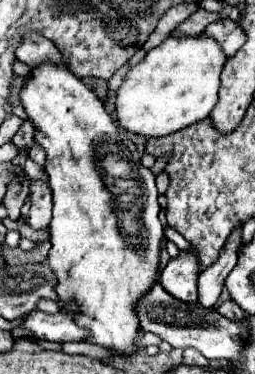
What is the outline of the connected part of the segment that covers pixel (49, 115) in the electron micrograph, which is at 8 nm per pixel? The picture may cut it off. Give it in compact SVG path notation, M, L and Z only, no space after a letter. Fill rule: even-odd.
M44 61L42 65L34 67L30 71L30 75L26 77L22 89L20 89L20 101L22 101L22 107L24 107L26 115L28 115L28 119L34 125L34 143L38 143L46 151L46 173L48 173L50 187L52 187L52 193L54 193L54 213L52 213L52 223L50 223L50 233L52 233L50 235L50 243L52 243L52 249L50 249L50 255L48 255L48 263L50 263L50 269L58 277L56 291L58 291L58 295L60 295L62 301L68 301L68 299L78 301L80 313L76 313L74 319L76 319L76 323L80 323L80 327L90 329L90 341L92 343L104 345L108 349L114 349L114 351L118 351L118 355L128 355L134 349L134 343L136 343L136 339L140 335L138 321L136 321L136 315L134 315L134 305L140 299L140 295L146 293L150 289L150 285L154 285L158 281L160 243L164 239L164 231L162 231L162 225L160 225L160 219L158 219L160 205L158 205L158 191L156 191L154 175L152 175L150 169L146 169L146 167L140 165L140 153L136 151L134 143L130 143L126 139L126 133L116 125L116 121L106 113L104 103L96 97L94 91L90 91L66 67L66 63Z

